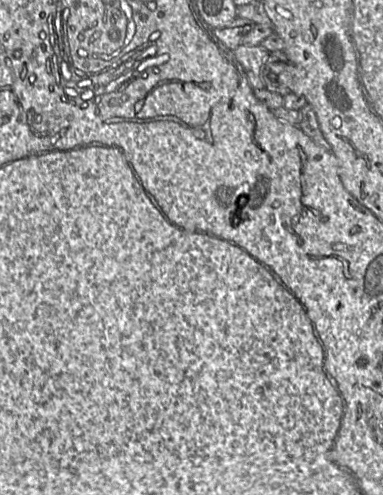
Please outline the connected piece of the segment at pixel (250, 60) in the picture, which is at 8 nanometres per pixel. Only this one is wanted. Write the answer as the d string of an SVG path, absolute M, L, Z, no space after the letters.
M240 45L234 51L234 58L243 69L246 77L254 90L264 88L262 69L268 60L269 52L261 45Z

